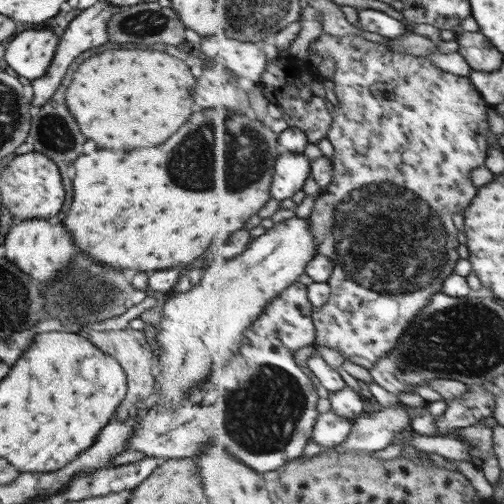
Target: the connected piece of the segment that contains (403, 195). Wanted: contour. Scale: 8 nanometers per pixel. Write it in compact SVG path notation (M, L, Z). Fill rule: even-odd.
M323 33L310 48L321 58L333 57L335 59L336 71L330 79L334 83L334 92L339 102L339 105L335 106L337 110L334 111L334 126L329 131L329 140L335 150L332 160L333 175L325 190L318 196L311 217L308 218L311 220L311 228L315 232L315 240L319 244L318 254L325 254L325 256L329 256L329 260L335 262L334 273L328 281L332 288L331 296L325 306L314 311L314 323L318 329L318 337L312 346L315 354L318 354L319 345L327 345L327 347L343 353L349 361L370 370L379 360L398 347L398 344L402 342L402 336L412 326L415 318L421 314L423 308L431 304L435 292L443 292L447 274L451 274L455 270L455 264L459 260L459 252L457 252L459 232L453 224L453 218L455 218L455 214L465 214L467 206L473 202L473 198L479 192L479 188L475 188L475 184L471 180L471 172L476 168L483 167L489 156L487 134L490 129L488 115L491 106L471 82L470 77L451 74L451 72L437 67L434 61L428 57L396 54L384 44L365 40L357 35L333 37L331 34Z

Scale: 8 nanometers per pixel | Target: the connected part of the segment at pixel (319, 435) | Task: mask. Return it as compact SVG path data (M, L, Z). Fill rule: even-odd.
M333 410L321 413L311 440L324 447L333 447L345 442L354 431L356 420L338 416Z

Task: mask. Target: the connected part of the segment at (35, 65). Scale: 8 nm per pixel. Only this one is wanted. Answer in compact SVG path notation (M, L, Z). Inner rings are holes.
M49 28L25 30L7 43L3 58L23 81L32 81L45 74L55 54L57 38Z

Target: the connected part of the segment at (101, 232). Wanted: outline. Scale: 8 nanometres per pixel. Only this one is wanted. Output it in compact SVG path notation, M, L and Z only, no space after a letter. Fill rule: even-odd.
M213 108L191 114L183 128L155 148L117 154L107 150L81 154L73 162L73 198L61 224L67 232L71 230L79 250L109 268L151 270L149 273L153 273L153 270L189 264L213 238L227 238L250 226L255 222L257 212L260 214L263 206L272 199L275 166L283 154L278 136L270 126L257 119L227 108Z

